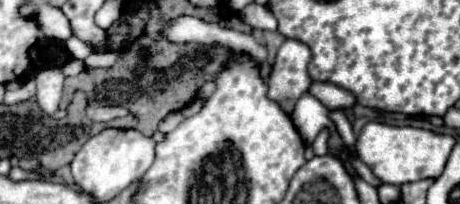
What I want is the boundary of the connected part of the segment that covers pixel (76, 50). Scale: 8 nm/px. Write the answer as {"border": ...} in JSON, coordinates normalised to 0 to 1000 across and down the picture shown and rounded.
{"border":[[[154,181],[154,201],[141,201],[150,260],[163,279],[163,289],[189,289],[198,270],[198,230],[180,201],[172,201],[167,181]]]}

